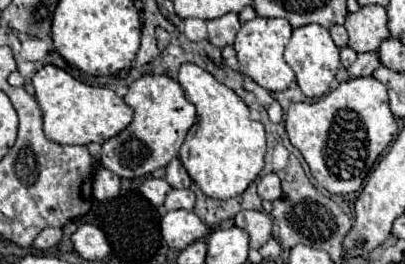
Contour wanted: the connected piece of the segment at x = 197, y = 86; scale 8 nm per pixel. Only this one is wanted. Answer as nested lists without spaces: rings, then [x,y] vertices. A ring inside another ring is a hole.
[[[182,64],[178,82],[198,112],[198,120],[192,130],[188,130],[178,154],[182,166],[200,186],[200,190],[210,198],[226,200],[242,194],[264,168],[264,126],[250,118],[248,106],[240,96],[236,96],[234,90],[220,84],[212,74],[198,68],[196,64]]]

